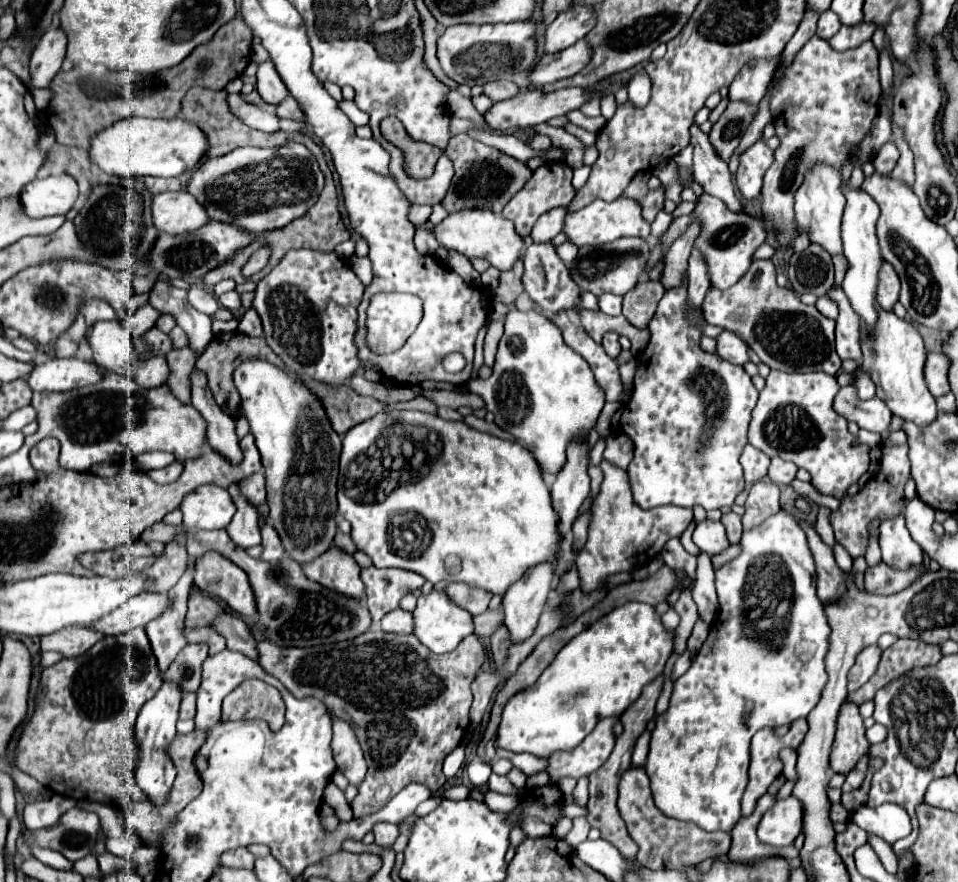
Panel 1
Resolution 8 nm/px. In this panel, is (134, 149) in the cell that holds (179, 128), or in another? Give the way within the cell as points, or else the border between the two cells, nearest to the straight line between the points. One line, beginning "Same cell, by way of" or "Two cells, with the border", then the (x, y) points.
Same cell, by way of (156, 141)

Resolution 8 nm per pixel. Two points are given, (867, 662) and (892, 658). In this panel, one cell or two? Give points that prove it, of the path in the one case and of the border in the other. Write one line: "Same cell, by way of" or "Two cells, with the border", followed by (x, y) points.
Two cells, with the border (848, 692), (853, 693), (853, 691), (860, 689), (861, 685), (867, 683), (875, 674), (882, 657), (882, 651)

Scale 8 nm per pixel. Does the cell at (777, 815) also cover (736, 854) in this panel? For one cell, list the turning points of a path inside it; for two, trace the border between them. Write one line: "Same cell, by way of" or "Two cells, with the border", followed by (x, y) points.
Two cells, with the border (776, 800), (775, 805), (763, 815), (761, 822), (758, 824), (758, 840), (762, 844), (778, 848), (792, 846)

